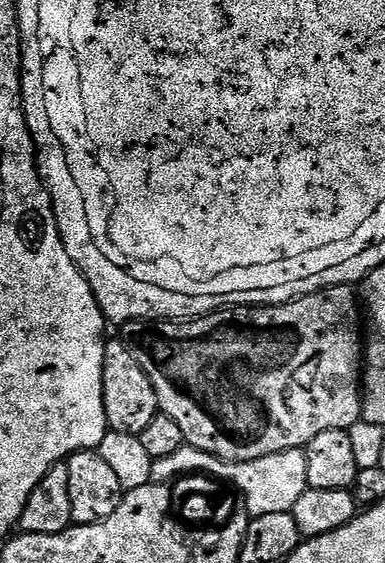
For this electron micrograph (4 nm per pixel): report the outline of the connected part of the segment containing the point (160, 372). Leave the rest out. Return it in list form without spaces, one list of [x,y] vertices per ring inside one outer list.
[[[349,284],[343,286],[323,286],[320,290],[314,290],[311,294],[294,297],[288,302],[280,302],[277,306],[235,306],[223,310],[215,310],[212,314],[192,320],[130,320],[124,323],[123,330],[125,330],[126,334],[124,334],[124,337],[131,343],[133,353],[137,355],[139,364],[145,369],[147,376],[151,380],[151,384],[155,388],[160,413],[171,416],[171,420],[175,420],[175,424],[179,424],[179,429],[183,431],[183,436],[188,445],[199,448],[208,454],[214,454],[216,458],[221,458],[225,462],[250,462],[251,460],[259,460],[263,456],[271,456],[279,452],[300,450],[307,444],[311,444],[311,440],[315,440],[315,436],[320,436],[323,432],[331,432],[332,430],[352,431],[354,429],[353,425],[358,425],[361,422],[361,396],[363,393],[363,310],[359,305],[358,291],[356,294],[353,290],[356,289]]]

